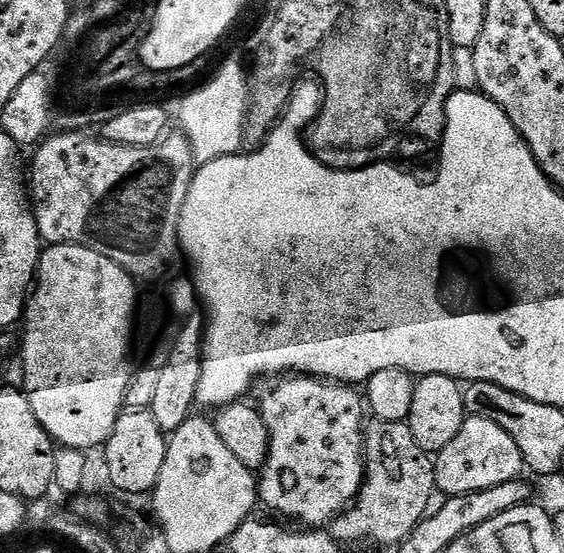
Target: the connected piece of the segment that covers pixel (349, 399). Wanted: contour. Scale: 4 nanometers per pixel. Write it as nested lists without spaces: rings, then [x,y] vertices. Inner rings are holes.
[[[286,376],[275,382],[260,403],[270,437],[270,453],[260,471],[261,501],[286,518],[299,518],[303,527],[326,528],[357,503],[366,480],[368,410],[363,395],[353,385],[331,384],[313,376]]]

